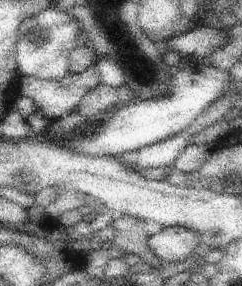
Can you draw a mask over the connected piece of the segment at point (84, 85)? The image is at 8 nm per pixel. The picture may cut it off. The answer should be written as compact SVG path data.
M94 61L84 72L69 73L59 81L21 75L19 88L48 120L57 121L73 113L80 100L99 84L100 74Z

